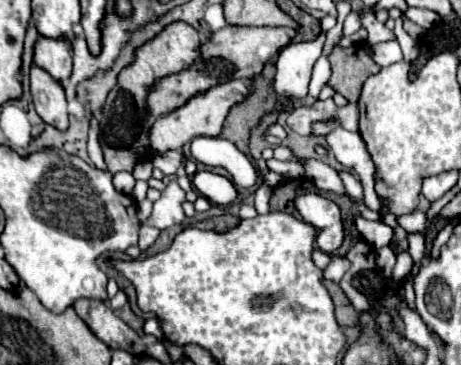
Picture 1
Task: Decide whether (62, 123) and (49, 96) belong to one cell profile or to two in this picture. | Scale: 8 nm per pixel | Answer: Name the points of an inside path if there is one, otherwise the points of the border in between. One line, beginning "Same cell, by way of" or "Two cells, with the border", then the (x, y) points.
Same cell, by way of (55, 109)

